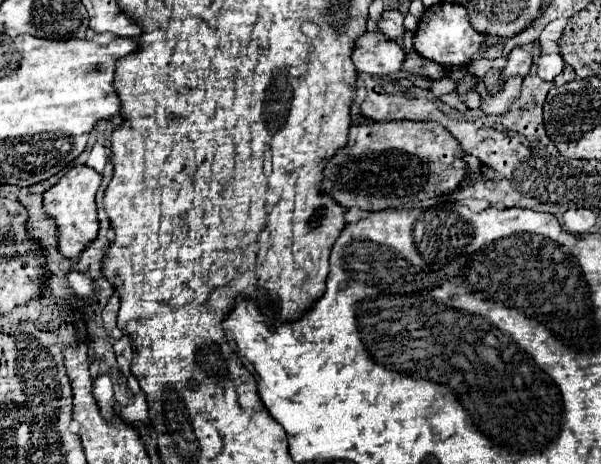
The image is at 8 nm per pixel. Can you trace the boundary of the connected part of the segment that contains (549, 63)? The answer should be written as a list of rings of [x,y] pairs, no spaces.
[[[542,53],[538,59],[538,75],[546,81],[552,81],[564,69],[564,61],[560,53]]]

